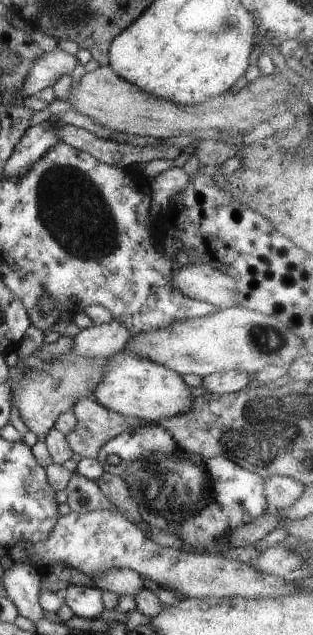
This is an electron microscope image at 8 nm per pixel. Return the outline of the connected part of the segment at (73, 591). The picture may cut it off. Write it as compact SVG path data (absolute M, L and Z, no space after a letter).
M69 585L62 596L74 615L83 619L98 617L105 609L102 590L96 587Z

